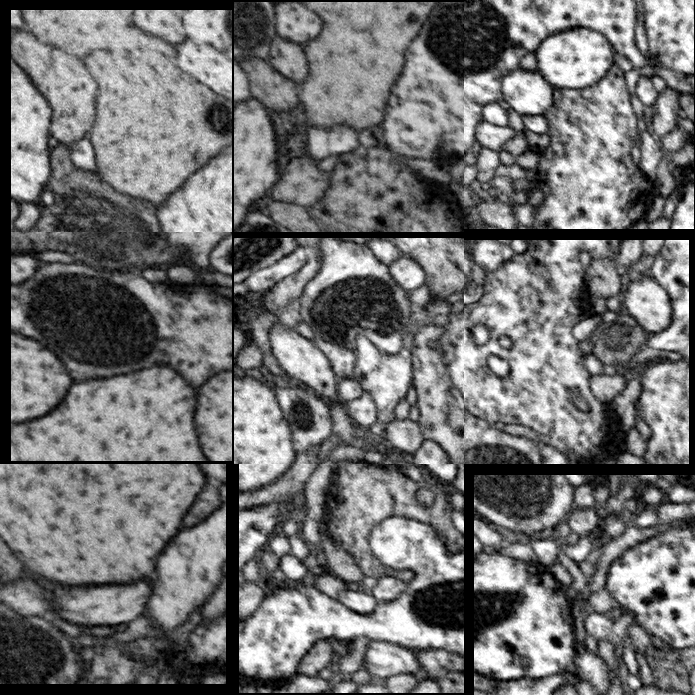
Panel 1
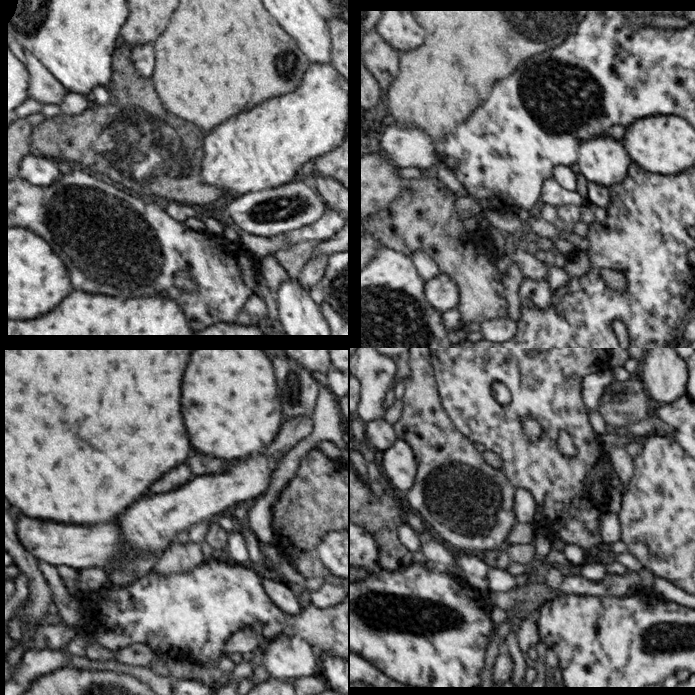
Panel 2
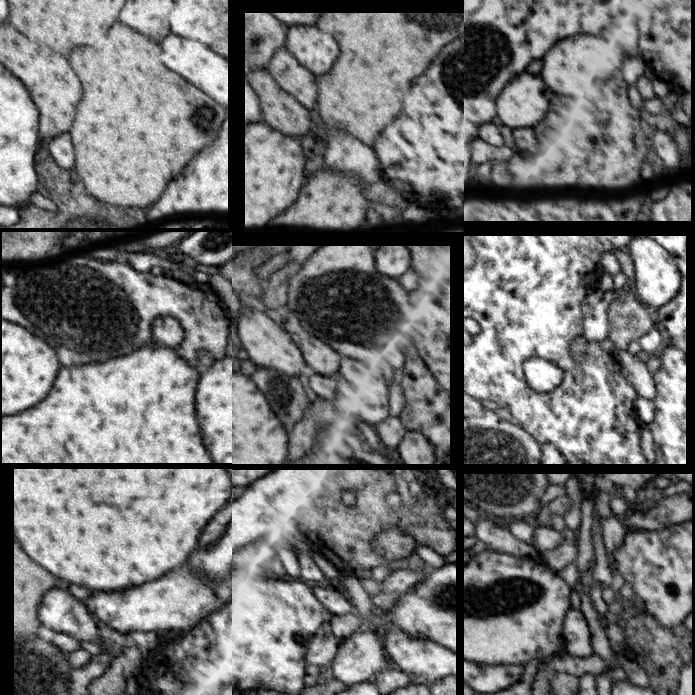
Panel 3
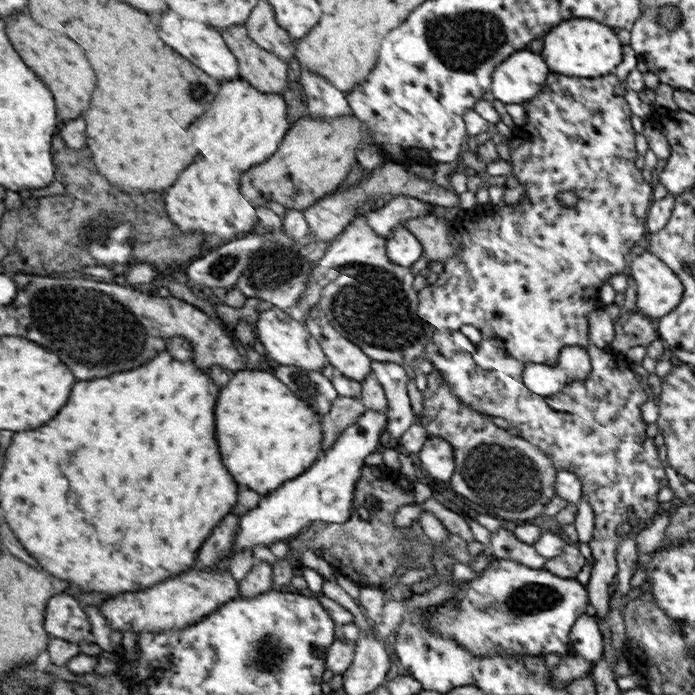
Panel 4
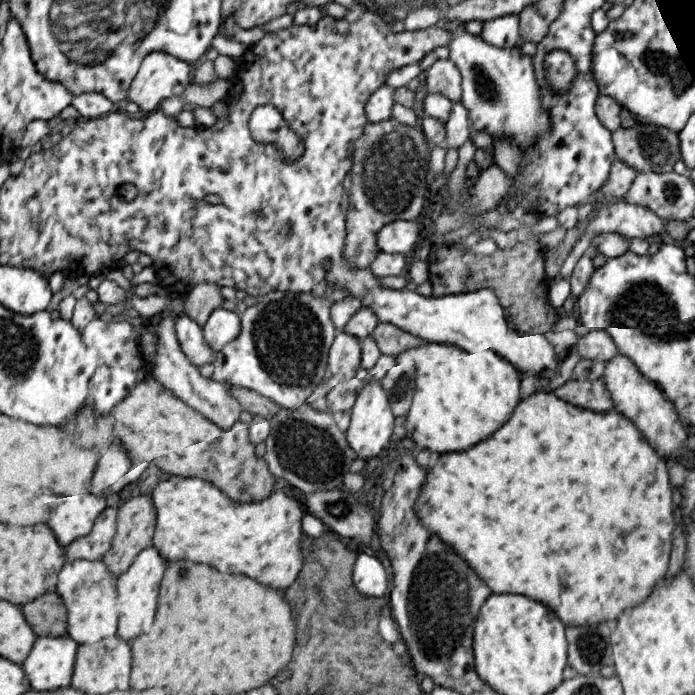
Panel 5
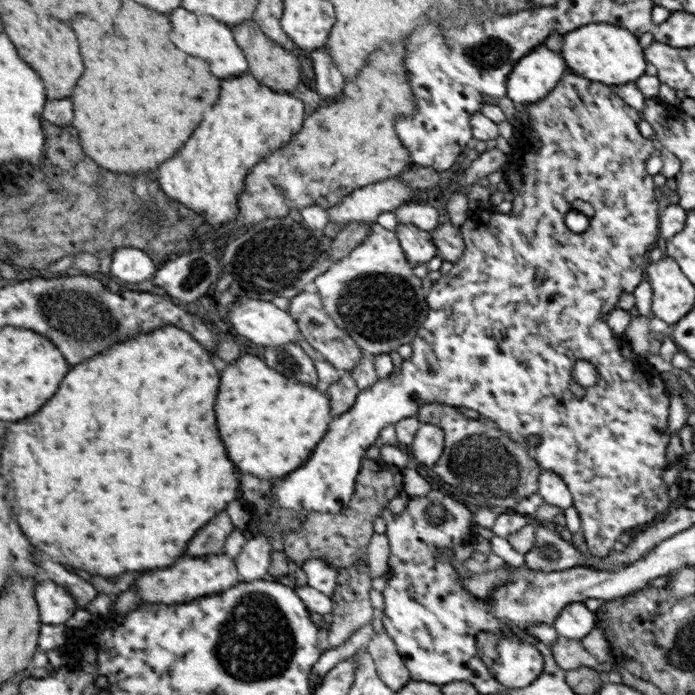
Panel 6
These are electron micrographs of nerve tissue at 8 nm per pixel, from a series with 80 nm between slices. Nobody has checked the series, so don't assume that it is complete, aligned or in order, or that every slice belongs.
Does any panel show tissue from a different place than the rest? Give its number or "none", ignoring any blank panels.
none

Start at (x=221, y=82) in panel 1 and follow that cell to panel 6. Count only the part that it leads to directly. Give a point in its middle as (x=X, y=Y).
(x=211, y=41)

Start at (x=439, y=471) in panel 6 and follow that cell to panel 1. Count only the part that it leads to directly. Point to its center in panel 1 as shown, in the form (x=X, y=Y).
(x=514, y=481)

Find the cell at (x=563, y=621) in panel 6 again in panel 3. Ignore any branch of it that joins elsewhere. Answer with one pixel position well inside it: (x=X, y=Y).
(x=578, y=642)

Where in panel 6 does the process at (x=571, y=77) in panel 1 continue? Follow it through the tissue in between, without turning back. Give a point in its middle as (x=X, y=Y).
(x=605, y=54)

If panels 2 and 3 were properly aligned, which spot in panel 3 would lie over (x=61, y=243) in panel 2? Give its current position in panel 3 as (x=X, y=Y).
(x=37, y=327)

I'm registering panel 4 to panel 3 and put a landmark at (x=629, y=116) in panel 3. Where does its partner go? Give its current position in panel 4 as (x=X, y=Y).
(x=619, y=107)

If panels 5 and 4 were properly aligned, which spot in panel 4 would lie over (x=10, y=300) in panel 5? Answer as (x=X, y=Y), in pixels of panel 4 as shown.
(x=515, y=60)

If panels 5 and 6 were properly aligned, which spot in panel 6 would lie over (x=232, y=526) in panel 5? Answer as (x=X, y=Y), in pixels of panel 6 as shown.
(x=232, y=160)

